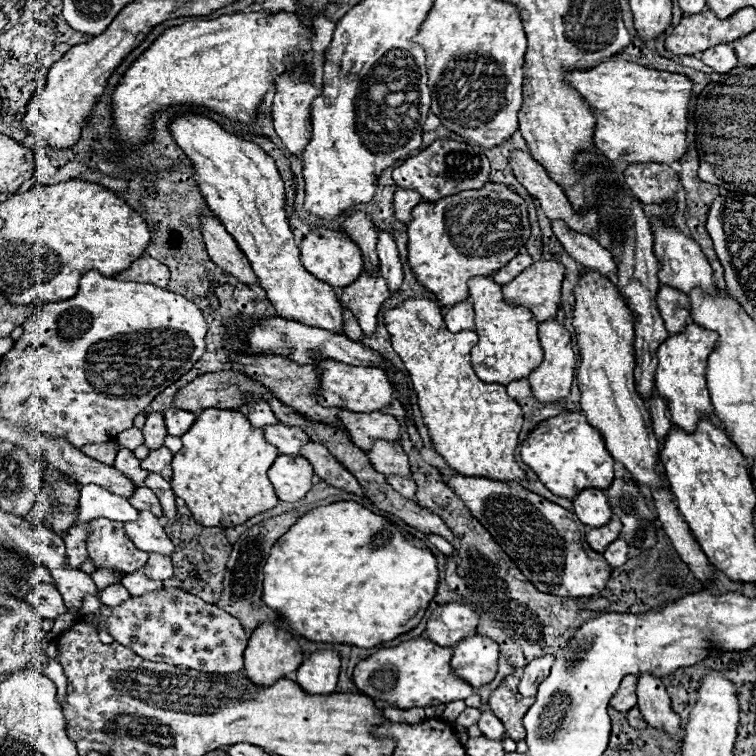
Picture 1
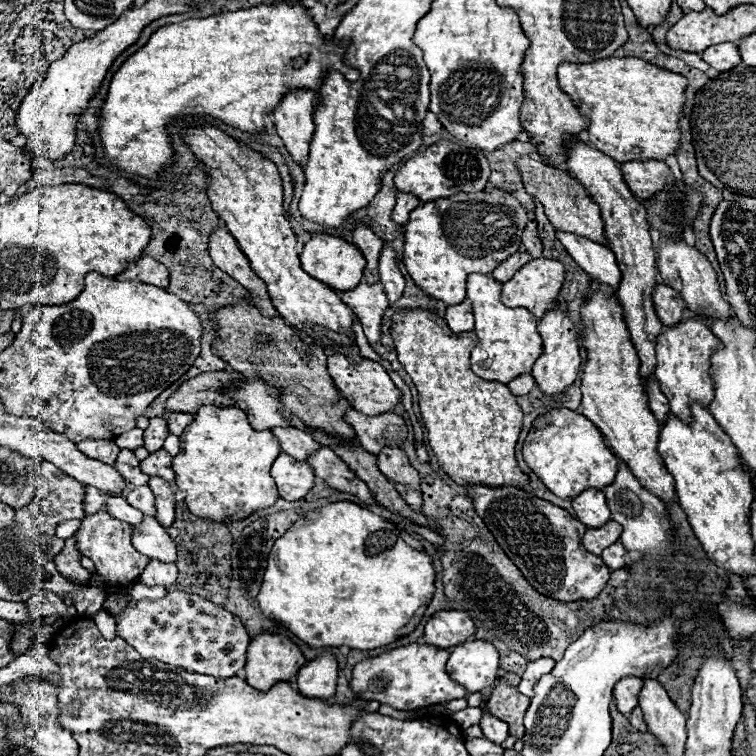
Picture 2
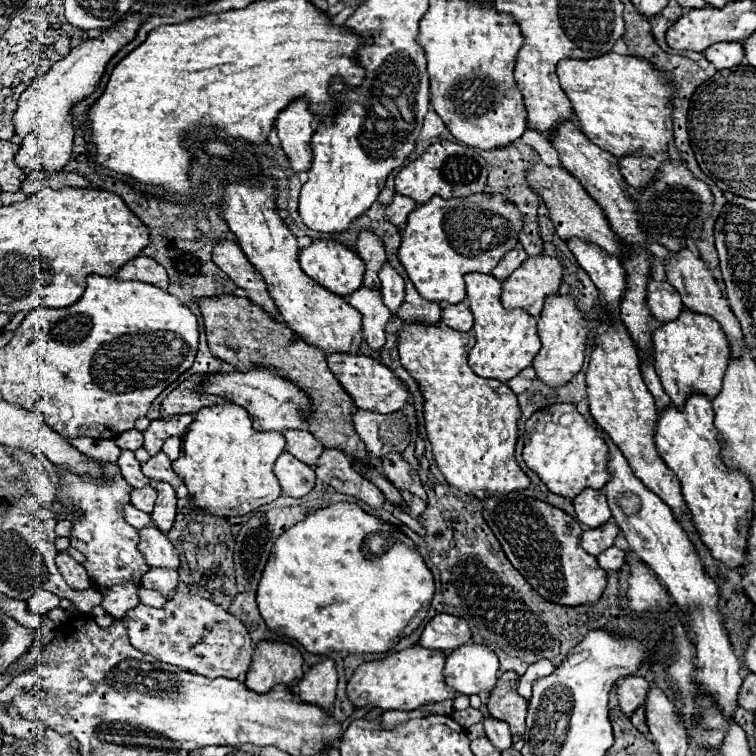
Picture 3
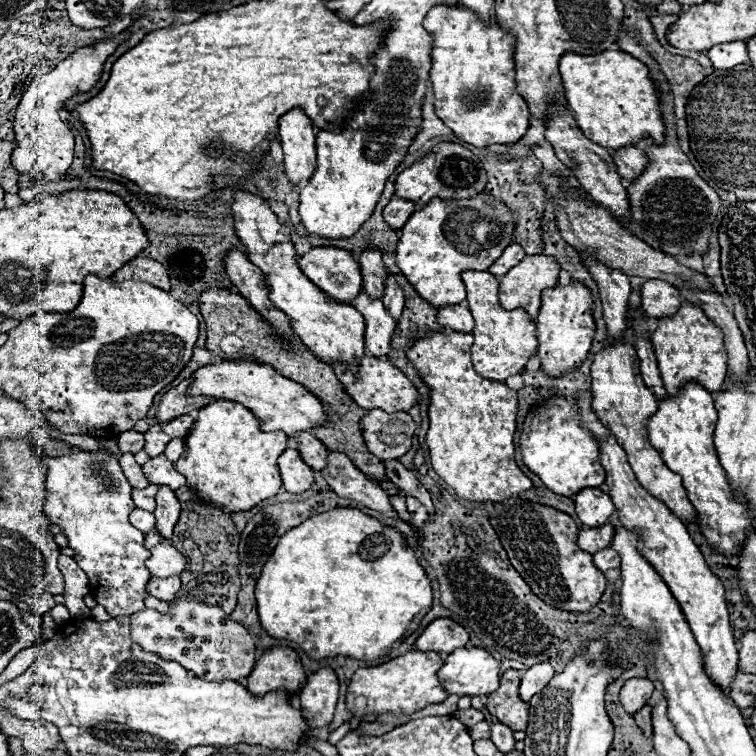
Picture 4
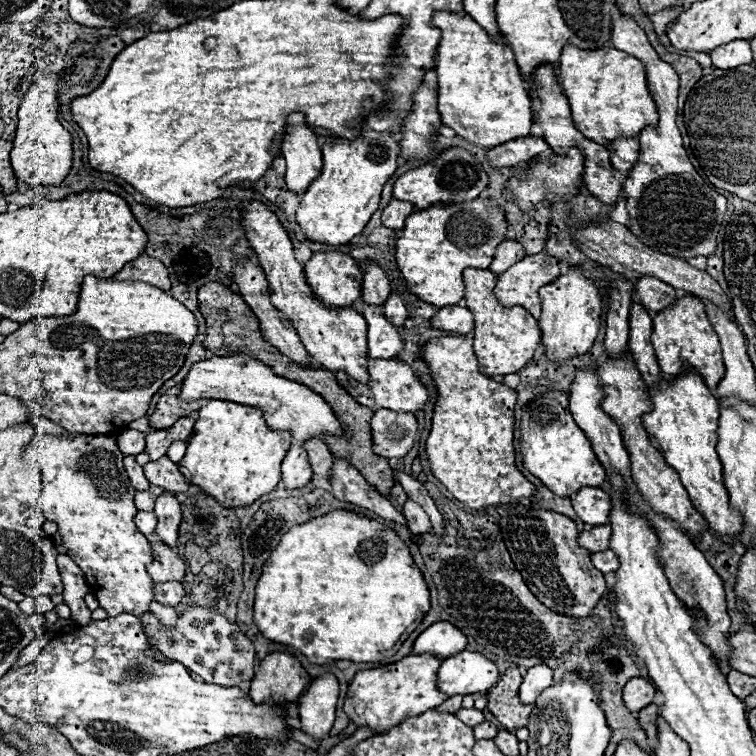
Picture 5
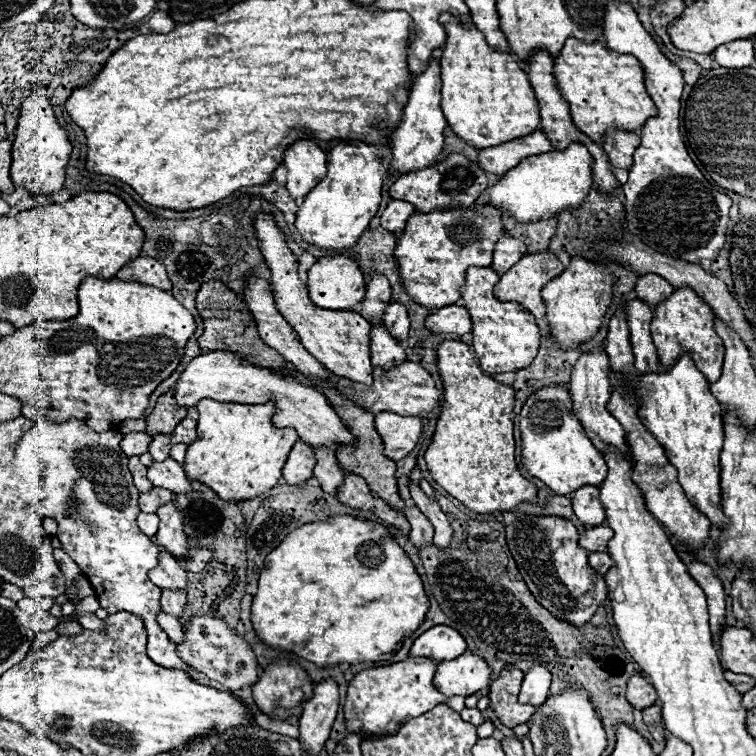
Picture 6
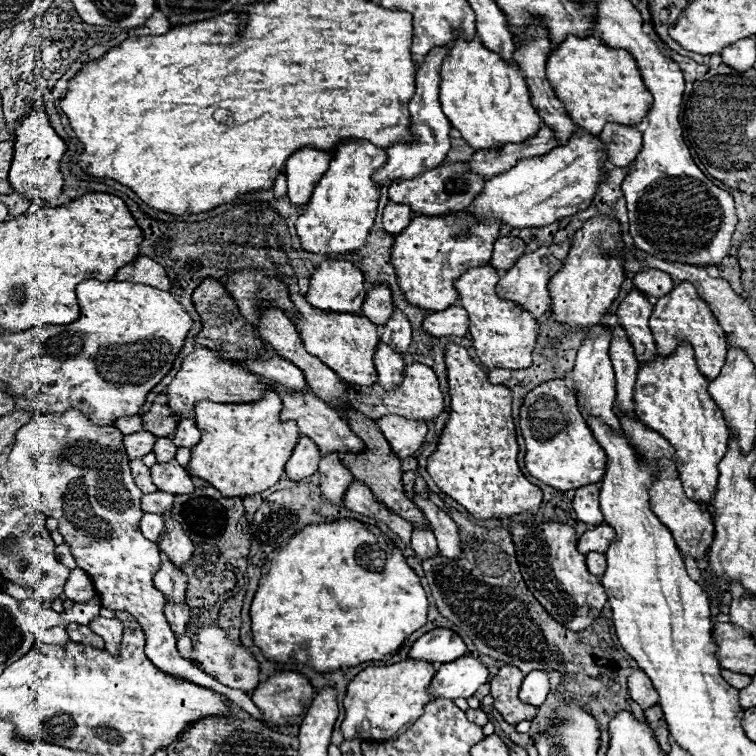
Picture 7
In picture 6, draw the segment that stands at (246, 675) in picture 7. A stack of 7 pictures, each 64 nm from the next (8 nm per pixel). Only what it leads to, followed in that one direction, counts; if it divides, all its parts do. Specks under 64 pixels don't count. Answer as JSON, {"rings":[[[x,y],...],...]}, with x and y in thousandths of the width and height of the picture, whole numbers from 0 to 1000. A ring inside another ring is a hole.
{"rings":[[[259,812],[249,820],[249,828],[243,828],[243,841],[246,849],[235,854],[235,868],[257,886],[272,892],[278,899],[291,902],[302,913],[317,913],[323,907],[333,907],[341,899],[341,876],[333,857],[291,817]]]}

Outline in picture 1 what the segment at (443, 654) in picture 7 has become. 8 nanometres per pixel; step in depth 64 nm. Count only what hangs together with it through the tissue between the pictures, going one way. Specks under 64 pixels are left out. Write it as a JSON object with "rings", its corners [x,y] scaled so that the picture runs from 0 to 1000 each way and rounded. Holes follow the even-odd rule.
{"rings":[[[611,796],[579,802],[563,825],[566,847],[579,854],[603,854],[603,849],[624,841],[632,828],[632,812]]]}

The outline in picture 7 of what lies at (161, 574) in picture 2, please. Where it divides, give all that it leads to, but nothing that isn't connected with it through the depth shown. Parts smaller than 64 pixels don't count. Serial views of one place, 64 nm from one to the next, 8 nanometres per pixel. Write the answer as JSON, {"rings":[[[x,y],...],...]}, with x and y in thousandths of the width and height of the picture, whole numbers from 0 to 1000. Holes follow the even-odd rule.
{"rings":[[[222,796],[222,799],[217,802],[217,812],[220,812],[220,820],[225,823],[225,831],[230,833],[230,839],[235,839],[235,841],[249,839],[251,812],[249,812],[249,802],[246,802],[243,796],[241,796],[241,799]]]}

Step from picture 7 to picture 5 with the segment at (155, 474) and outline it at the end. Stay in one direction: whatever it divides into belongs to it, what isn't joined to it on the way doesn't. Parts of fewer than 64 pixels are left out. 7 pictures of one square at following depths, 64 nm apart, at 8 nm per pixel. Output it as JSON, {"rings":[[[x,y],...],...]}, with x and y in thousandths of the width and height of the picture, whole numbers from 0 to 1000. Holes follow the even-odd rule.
{"rings":[[[212,606],[204,611],[190,614],[190,627],[198,635],[198,640],[220,646],[222,651],[233,653],[233,651],[246,651],[251,638],[238,627],[235,614],[230,614],[225,606]]]}

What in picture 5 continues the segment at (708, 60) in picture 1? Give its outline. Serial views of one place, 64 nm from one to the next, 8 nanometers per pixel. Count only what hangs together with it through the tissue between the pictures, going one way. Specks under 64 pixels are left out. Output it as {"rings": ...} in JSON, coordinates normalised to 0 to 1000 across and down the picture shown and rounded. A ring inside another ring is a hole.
{"rings":[[[971,53],[958,61],[950,61],[939,69],[942,82],[947,90],[966,93],[979,85],[995,85],[995,66],[989,53]]]}

